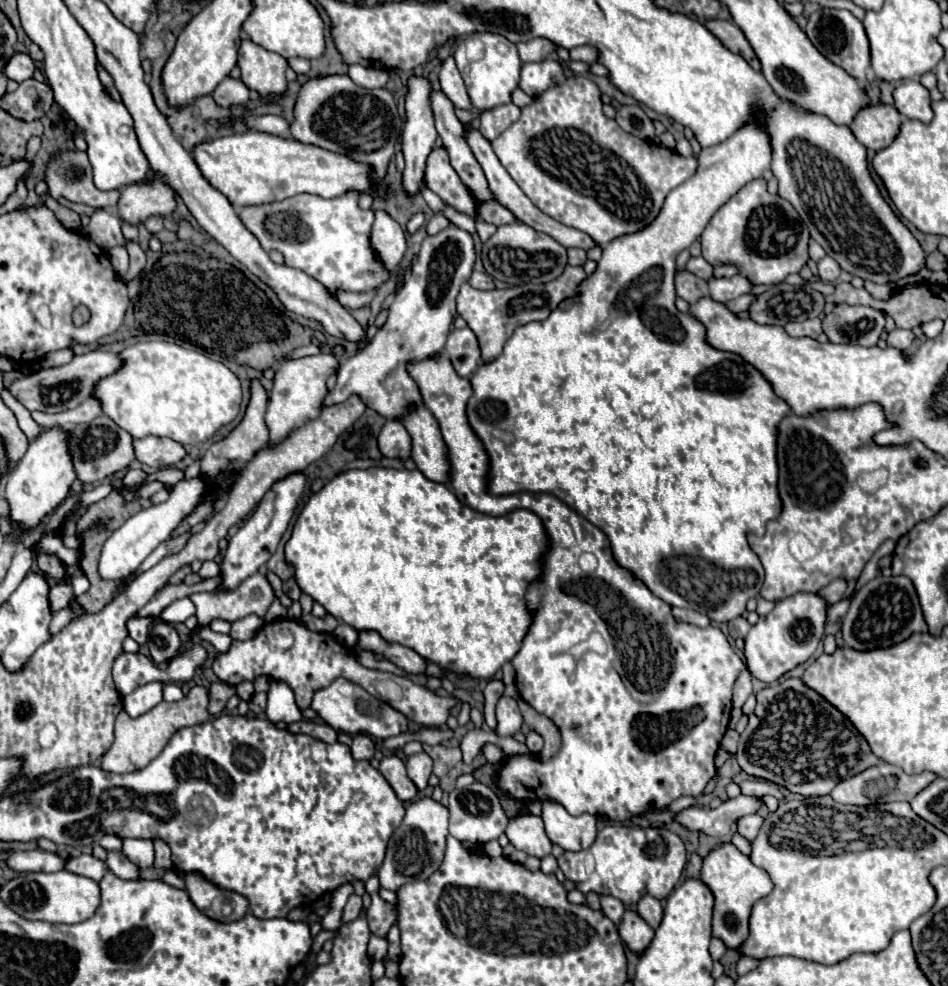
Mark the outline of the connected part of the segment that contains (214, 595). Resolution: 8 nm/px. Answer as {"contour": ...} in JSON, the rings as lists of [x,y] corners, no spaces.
{"contour":[[[264,572],[252,574],[234,592],[202,592],[192,594],[190,600],[196,606],[198,628],[208,626],[212,620],[222,618],[234,622],[248,614],[258,614],[264,618],[266,610],[274,600],[272,586]]]}

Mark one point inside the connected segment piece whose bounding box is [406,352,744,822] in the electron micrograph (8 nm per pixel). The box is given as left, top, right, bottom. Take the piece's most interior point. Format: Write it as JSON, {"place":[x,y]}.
{"place":[640,724]}

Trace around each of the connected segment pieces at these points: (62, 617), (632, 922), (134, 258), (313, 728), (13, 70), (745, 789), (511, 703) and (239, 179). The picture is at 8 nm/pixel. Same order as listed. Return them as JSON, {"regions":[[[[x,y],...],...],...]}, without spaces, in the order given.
{"regions":[[[[72,600],[70,602],[70,608],[64,608],[64,610],[60,610],[60,612],[56,612],[54,616],[52,616],[52,624],[50,624],[50,628],[48,628],[48,632],[52,632],[52,636],[54,634],[58,634],[74,616],[78,616],[78,614],[84,614],[84,610]]],[[[626,910],[618,932],[624,944],[636,954],[642,954],[654,936],[654,930],[636,912],[630,912],[630,910]]],[[[128,242],[128,244],[126,244],[126,250],[128,250],[128,254],[130,254],[130,268],[128,268],[128,272],[122,276],[122,280],[124,280],[124,282],[130,282],[130,280],[138,278],[138,276],[144,272],[144,268],[146,268],[146,256],[144,256],[142,248],[140,248],[136,242]]],[[[308,720],[290,724],[288,730],[294,732],[294,734],[307,734],[312,738],[318,738],[318,740],[322,740],[326,744],[334,744],[336,738],[338,738],[338,732],[334,728],[330,728],[328,724],[314,724],[314,722],[308,722]]],[[[16,54],[16,56],[12,56],[12,60],[6,64],[4,74],[6,74],[10,80],[24,82],[24,80],[28,80],[28,78],[34,76],[34,70],[36,70],[36,64],[34,64],[34,60],[32,60],[28,54]]],[[[742,780],[738,786],[740,786],[740,792],[748,794],[748,796],[764,796],[764,794],[776,794],[778,792],[774,786],[770,786],[764,780]]],[[[502,696],[496,706],[496,734],[498,736],[514,736],[522,726],[522,714],[518,710],[518,702],[514,698]]],[[[254,130],[202,140],[190,150],[190,156],[198,164],[208,184],[222,192],[236,210],[244,206],[278,202],[300,192],[334,198],[348,190],[358,190],[364,194],[370,188],[368,166],[312,144],[302,144],[294,138],[282,138]]]]}

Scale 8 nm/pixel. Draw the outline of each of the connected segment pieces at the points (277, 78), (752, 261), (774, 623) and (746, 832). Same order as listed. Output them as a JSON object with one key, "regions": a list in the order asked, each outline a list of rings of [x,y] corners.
{"regions":[[[[244,38],[240,44],[238,66],[242,70],[242,82],[262,96],[270,92],[284,92],[288,86],[286,84],[288,60],[282,58],[280,54],[274,54],[254,44],[248,38]]],[[[752,180],[746,186],[742,186],[738,190],[738,194],[734,194],[708,222],[708,226],[704,228],[702,236],[702,256],[712,264],[732,264],[738,268],[738,272],[748,278],[752,284],[780,284],[788,274],[800,272],[802,266],[806,266],[808,262],[808,242],[810,242],[810,234],[806,224],[800,220],[798,212],[794,210],[794,206],[790,202],[778,202],[776,196],[768,194],[766,190],[766,182],[764,180]]],[[[796,592],[784,600],[780,600],[774,610],[760,618],[746,636],[746,664],[754,678],[762,682],[776,682],[786,672],[794,670],[798,664],[804,664],[818,648],[824,628],[826,628],[826,612],[828,602],[820,594],[812,592]]],[[[750,814],[750,816],[744,816],[738,820],[738,832],[748,840],[752,842],[758,832],[760,832],[760,824],[764,824],[764,818],[760,814]]]]}

